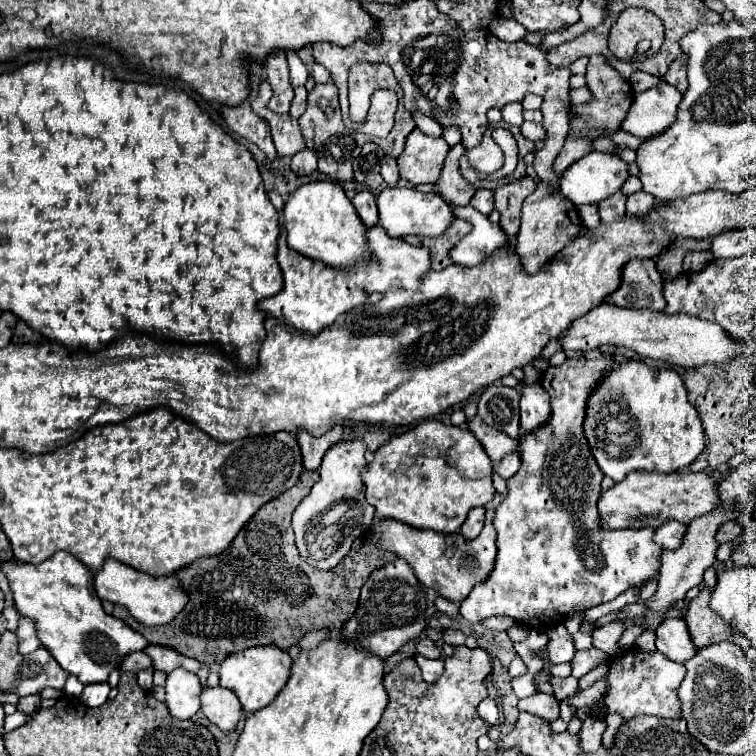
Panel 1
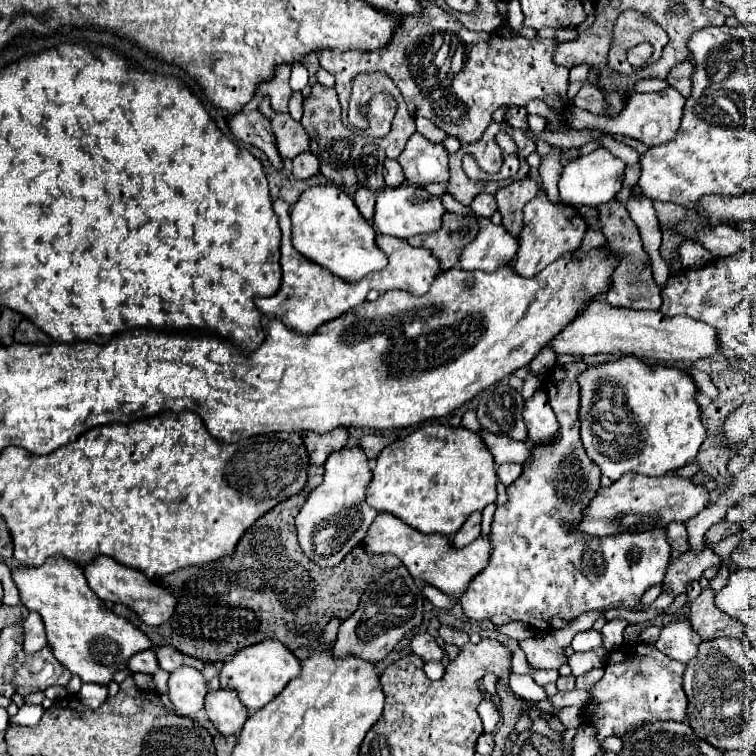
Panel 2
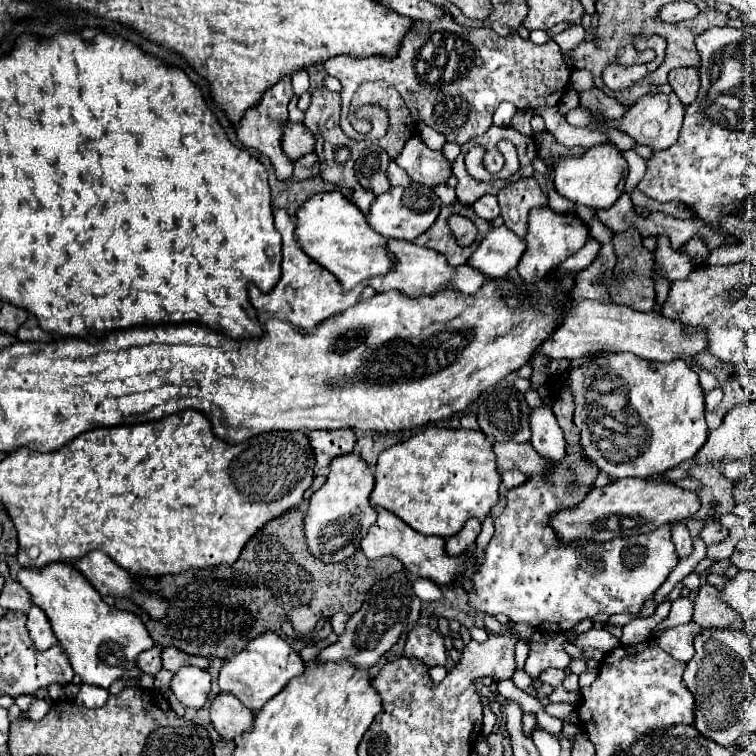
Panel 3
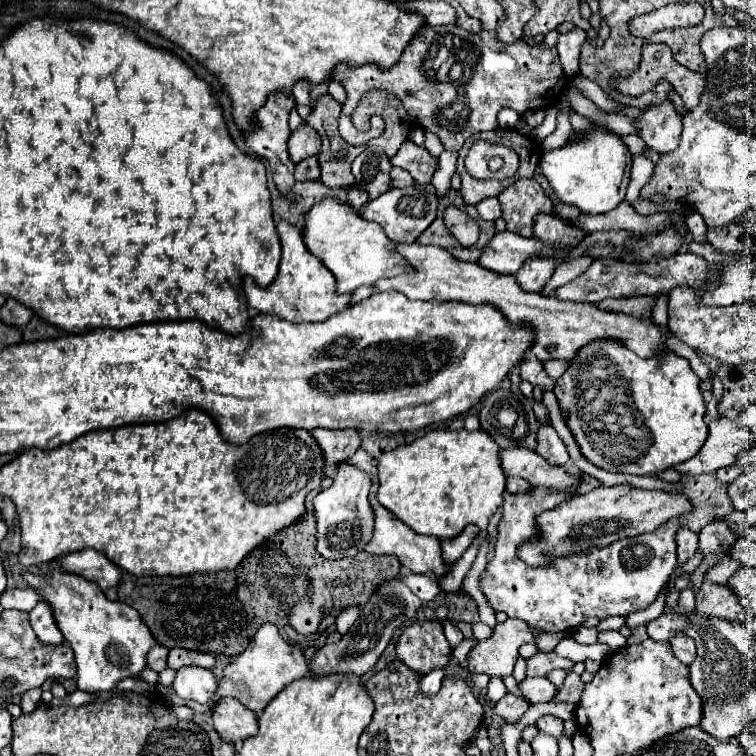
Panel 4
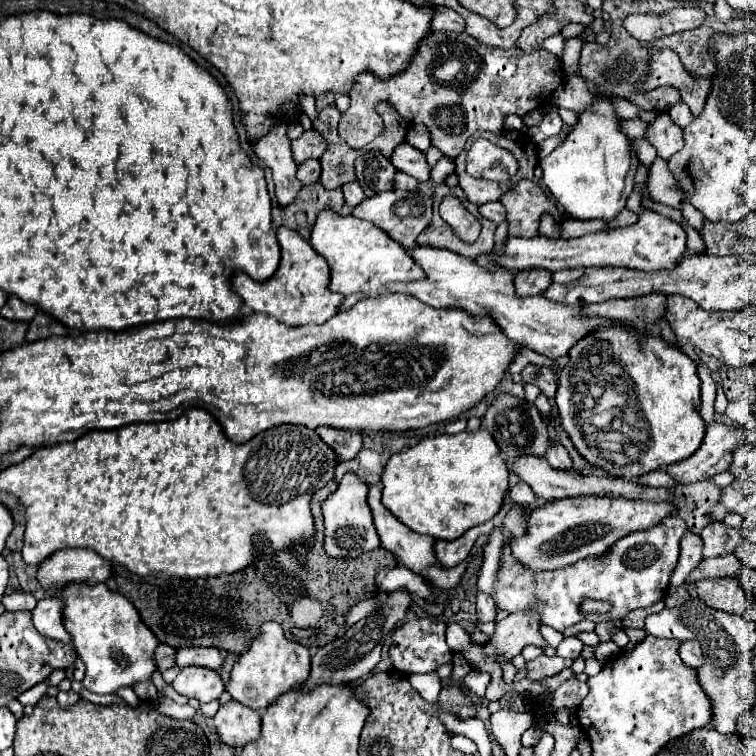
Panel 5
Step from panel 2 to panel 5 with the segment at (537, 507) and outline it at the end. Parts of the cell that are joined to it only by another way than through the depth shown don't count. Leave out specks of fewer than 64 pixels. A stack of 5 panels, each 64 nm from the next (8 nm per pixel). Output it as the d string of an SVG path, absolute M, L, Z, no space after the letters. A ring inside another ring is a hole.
M512 506L512 510L508 512L506 520L504 520L504 528L508 530L508 538L514 536L522 536L524 534L524 526L526 526L526 512L520 506ZM668 516L648 530L624 536L598 558L586 558L562 570L538 572L536 576L530 570L522 568L510 554L510 548L504 546L502 568L498 570L498 582L494 584L496 592L492 594L492 598L498 608L512 614L524 610L524 592L542 592L542 624L548 624L560 632L580 620L592 620L596 624L606 620L622 620L628 612L636 608L648 608L664 598L670 586L670 576L678 564L680 540L684 538L684 532L688 532L684 520L678 516ZM582 598L606 600L612 604L612 610L608 614L580 614L578 604L582 602Z

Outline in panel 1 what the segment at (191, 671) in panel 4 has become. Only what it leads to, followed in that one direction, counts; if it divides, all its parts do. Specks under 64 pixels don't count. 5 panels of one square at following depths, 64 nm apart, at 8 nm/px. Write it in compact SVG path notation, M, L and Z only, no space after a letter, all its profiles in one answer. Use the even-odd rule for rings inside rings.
M176 668L166 680L166 706L178 720L190 720L200 710L202 684L194 672Z

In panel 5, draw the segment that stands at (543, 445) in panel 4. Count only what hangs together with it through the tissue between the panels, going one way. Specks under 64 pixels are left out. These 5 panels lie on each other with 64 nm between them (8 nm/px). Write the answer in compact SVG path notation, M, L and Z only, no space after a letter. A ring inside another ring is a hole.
M554 444L554 446L550 448L550 452L546 454L546 460L548 460L548 464L550 464L552 468L556 468L556 470L574 470L574 462L572 462L572 458L568 456L568 452L566 452L564 446Z

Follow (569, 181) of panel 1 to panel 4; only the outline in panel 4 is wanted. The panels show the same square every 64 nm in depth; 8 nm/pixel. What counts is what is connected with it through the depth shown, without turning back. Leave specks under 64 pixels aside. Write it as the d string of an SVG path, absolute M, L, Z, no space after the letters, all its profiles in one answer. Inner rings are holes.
M590 120L590 124L592 130L580 132L580 140L568 142L550 154L544 154L540 158L540 168L560 202L576 206L582 214L606 214L614 210L626 196L632 154L618 134L610 132L602 124L596 124L594 120Z

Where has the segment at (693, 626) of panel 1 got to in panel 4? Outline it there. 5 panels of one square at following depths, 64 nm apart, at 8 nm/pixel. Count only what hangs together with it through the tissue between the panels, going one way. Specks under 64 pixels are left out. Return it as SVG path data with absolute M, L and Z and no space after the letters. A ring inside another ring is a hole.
M702 582L702 586L696 592L696 610L702 616L720 616L726 620L738 620L742 624L748 624L752 618L752 612L740 608L740 600L736 600L736 594L728 584L714 584L714 582Z

